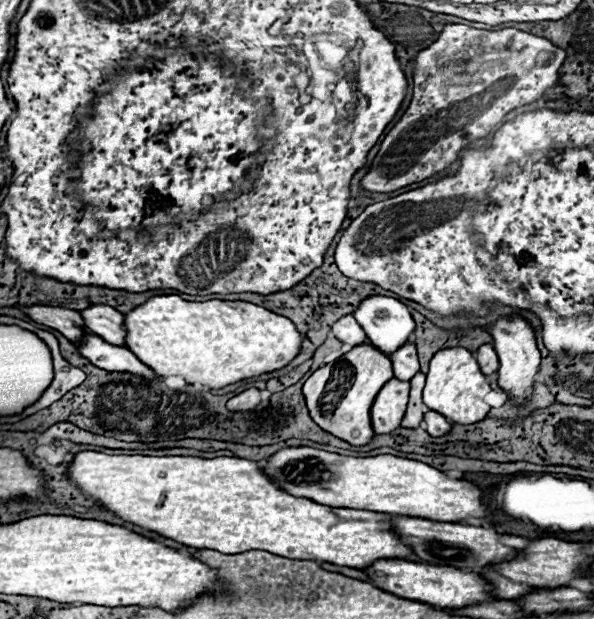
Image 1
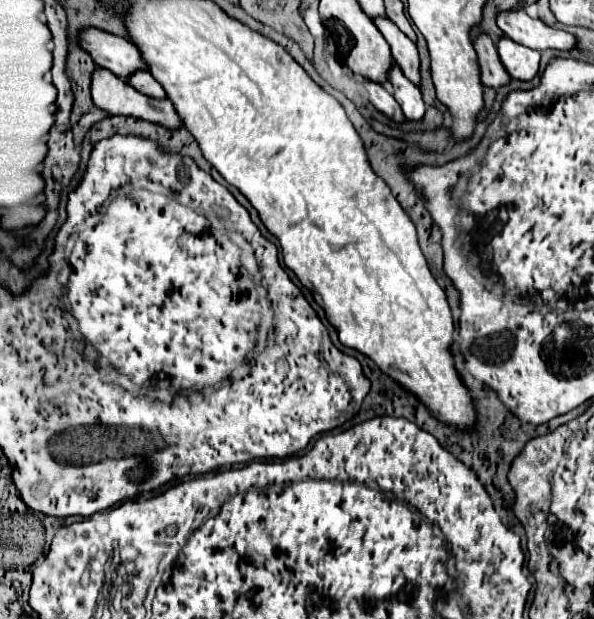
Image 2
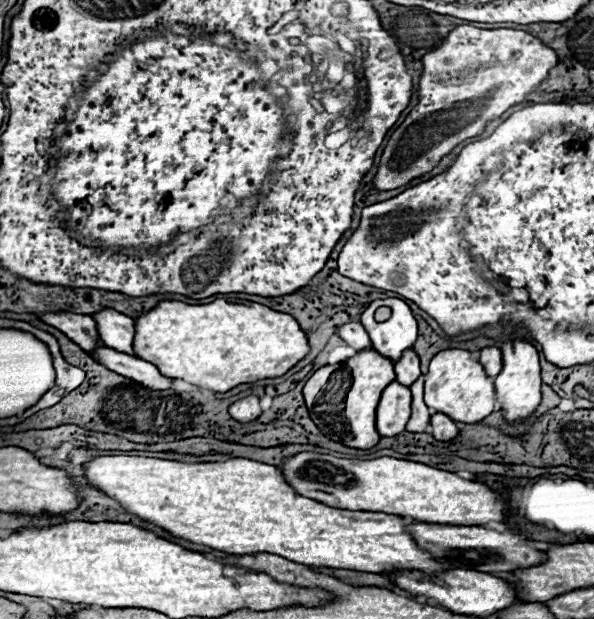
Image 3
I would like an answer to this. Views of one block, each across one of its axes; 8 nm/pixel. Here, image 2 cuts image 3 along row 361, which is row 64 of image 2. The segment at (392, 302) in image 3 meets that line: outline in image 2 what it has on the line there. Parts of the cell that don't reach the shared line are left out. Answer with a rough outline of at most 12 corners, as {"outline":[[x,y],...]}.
{"outline":[[394,64],[388,72],[392,94],[410,120],[424,116],[420,88]]}

